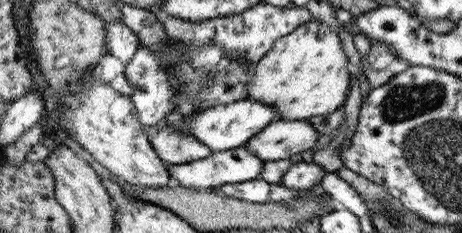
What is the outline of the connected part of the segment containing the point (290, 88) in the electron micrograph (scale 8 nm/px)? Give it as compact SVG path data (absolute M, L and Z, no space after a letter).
M310 20L297 26L291 33L287 33L273 41L271 49L253 65L253 73L247 81L247 97L261 104L271 104L279 119L307 120L314 115L322 118L327 113L333 113L345 103L345 95L349 89L349 62L341 48L341 38L337 30L329 28L319 21Z

